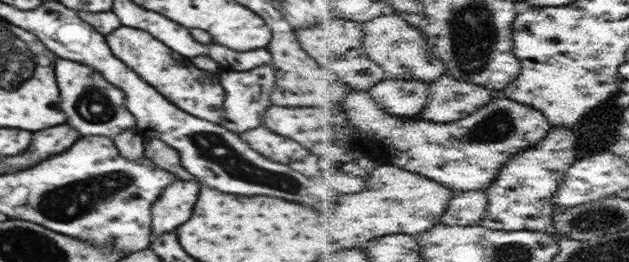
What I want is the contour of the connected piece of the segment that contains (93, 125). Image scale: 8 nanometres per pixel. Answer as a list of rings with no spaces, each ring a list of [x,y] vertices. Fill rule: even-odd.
[[[57,56],[54,73],[58,88],[61,90],[61,110],[65,112],[69,124],[83,136],[113,138],[115,134],[119,134],[127,128],[137,128],[135,117],[124,106],[124,90],[107,82],[107,79],[98,70]],[[103,98],[107,98],[107,102]]]

